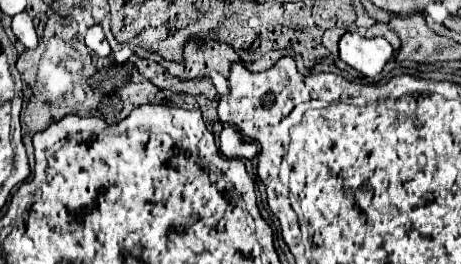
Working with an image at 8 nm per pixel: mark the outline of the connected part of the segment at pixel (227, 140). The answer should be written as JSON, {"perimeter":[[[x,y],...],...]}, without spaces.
{"perimeter":[[[225,127],[221,131],[221,135],[219,135],[219,147],[221,147],[225,157],[235,157],[235,159],[253,159],[259,153],[257,143],[249,141],[247,137],[243,137],[233,127]]]}

